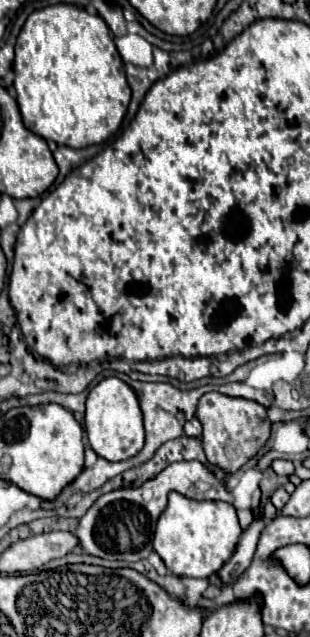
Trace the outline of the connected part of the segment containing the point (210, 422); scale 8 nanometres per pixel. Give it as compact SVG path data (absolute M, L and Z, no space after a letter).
M206 392L198 400L196 418L202 422L204 428L202 442L204 442L204 452L208 456L208 462L220 466L226 472L236 472L252 456L256 456L258 450L266 444L272 426L266 408L260 406L258 402L246 398L232 398L220 392Z

